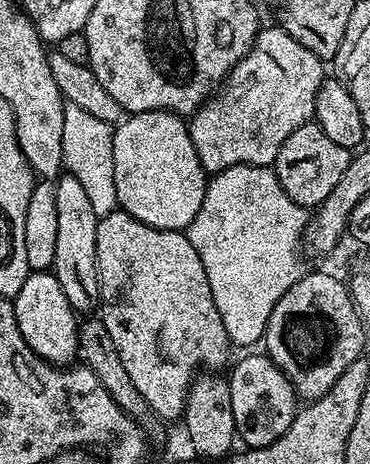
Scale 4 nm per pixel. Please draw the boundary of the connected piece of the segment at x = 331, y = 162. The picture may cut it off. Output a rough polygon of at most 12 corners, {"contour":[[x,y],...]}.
{"contour":[[315,121],[278,149],[274,170],[286,197],[319,207],[353,152]]}

